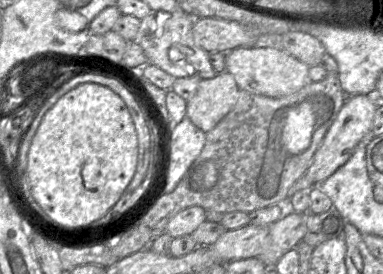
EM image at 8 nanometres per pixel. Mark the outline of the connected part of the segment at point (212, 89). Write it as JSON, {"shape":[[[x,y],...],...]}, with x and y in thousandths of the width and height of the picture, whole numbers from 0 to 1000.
{"shape":[[[598,263],[527,288],[507,350],[488,369],[486,423],[533,485],[554,474],[611,391],[624,318]]]}

